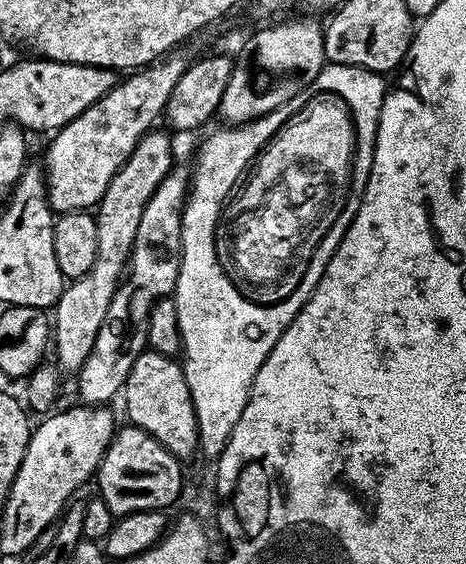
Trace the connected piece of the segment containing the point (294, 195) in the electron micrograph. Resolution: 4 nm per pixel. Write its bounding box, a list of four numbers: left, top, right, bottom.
[215,93,355,305]

